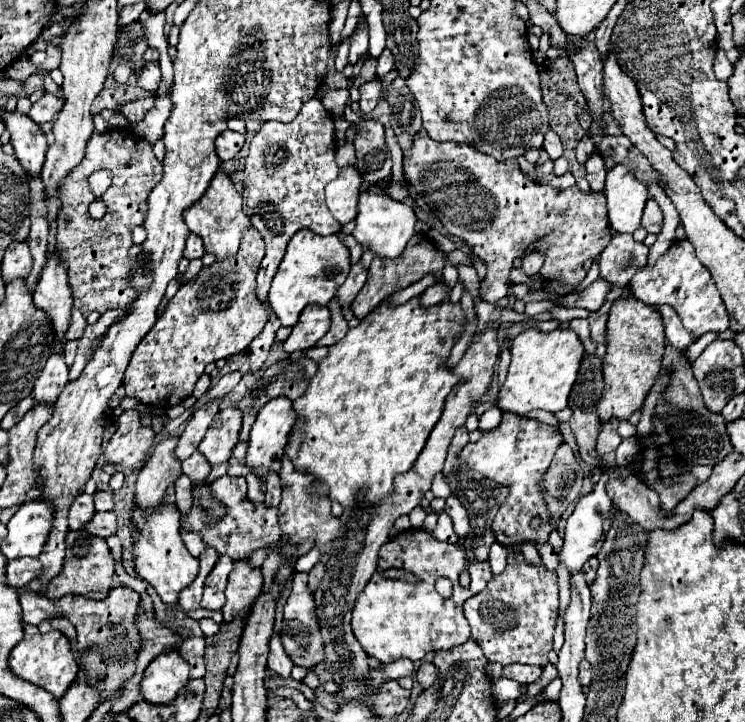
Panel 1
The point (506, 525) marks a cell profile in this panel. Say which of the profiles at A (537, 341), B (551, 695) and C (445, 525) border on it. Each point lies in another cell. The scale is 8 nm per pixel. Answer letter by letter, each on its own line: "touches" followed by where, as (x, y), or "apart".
A: touches (514, 413)
B: apart
C: apart

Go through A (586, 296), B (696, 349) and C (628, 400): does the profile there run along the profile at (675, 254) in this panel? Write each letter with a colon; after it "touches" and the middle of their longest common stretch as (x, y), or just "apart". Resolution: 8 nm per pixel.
A: apart
B: touches (707, 332)
C: touches (643, 302)

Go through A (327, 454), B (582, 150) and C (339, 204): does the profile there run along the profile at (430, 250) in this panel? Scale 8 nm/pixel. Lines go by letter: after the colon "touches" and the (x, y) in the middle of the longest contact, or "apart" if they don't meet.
A: touches (373, 309)
B: apart
C: apart

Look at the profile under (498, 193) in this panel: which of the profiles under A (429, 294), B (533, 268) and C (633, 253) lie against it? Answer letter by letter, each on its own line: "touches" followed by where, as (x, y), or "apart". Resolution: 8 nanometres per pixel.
A: apart
B: touches (541, 253)
C: touches (606, 245)

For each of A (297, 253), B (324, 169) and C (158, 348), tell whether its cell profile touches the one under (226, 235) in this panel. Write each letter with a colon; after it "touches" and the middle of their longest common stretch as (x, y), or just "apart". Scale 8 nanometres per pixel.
A: apart
B: touches (245, 212)
C: touches (238, 249)

